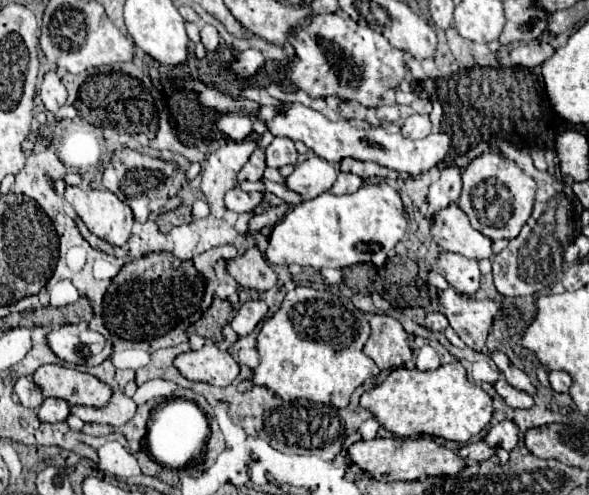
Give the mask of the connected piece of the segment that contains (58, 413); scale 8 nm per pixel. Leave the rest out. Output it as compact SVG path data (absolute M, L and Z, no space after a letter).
M45 398L37 408L37 418L41 422L63 422L69 416L69 404L61 402L61 398Z

